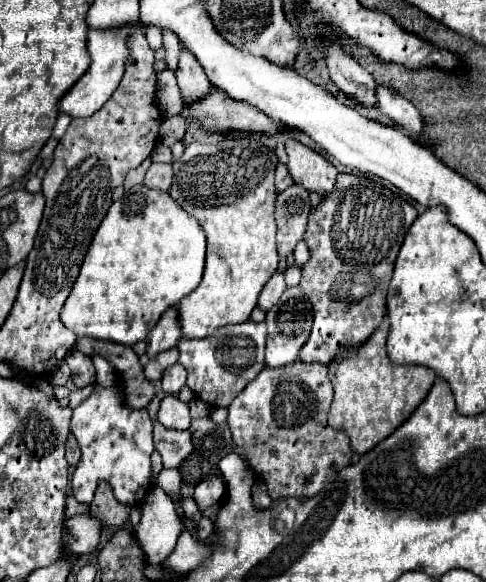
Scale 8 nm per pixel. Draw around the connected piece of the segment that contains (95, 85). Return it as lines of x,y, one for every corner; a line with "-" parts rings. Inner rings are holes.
89,30
87,36
87,52
91,58
91,66
89,70
61,96
59,100
59,114
69,114
71,118
81,118
81,116
91,116
93,112
97,112
107,100
109,96
115,92
115,88
119,86
121,78
123,78
123,70
125,70
125,32
117,30
117,32
93,32

